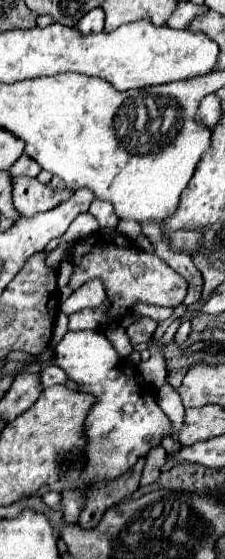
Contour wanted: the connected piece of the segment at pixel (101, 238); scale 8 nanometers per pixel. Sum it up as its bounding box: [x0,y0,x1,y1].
[68,228,188,330]

